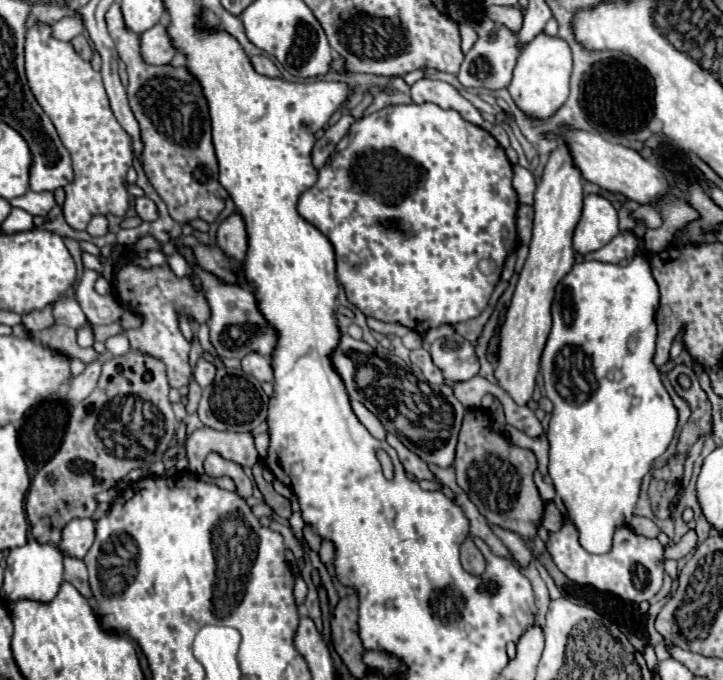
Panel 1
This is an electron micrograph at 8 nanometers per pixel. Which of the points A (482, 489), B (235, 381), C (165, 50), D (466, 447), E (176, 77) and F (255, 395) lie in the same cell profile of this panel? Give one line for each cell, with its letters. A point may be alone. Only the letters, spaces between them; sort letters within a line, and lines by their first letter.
A D
B F
C
E

